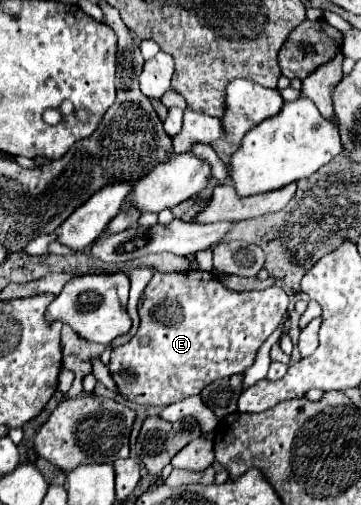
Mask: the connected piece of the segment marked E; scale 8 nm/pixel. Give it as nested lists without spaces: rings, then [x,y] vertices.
[[[208,271],[156,273],[146,285],[140,303],[140,327],[136,335],[122,347],[112,351],[108,369],[122,397],[142,405],[172,405],[190,395],[200,395],[206,385],[232,373],[244,373],[260,345],[278,329],[288,309],[288,293],[276,285],[264,291],[232,291],[226,289]]]

